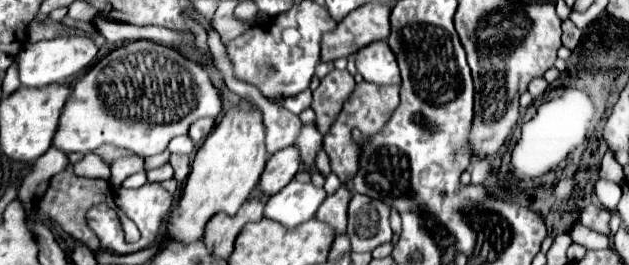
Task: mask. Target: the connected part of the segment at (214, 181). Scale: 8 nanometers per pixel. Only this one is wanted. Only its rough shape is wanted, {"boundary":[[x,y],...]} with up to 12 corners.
{"boundary":[[229,109],[191,163],[167,241],[203,239],[265,169],[261,111]]}

